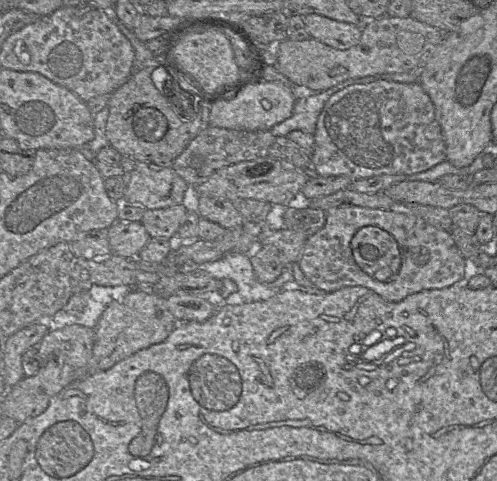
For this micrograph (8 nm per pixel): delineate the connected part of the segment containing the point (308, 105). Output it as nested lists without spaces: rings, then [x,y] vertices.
[[[419,71],[406,73],[389,73],[366,76],[361,78],[347,79],[336,86],[322,92],[304,89],[305,93],[298,96],[291,117],[276,124],[270,129],[275,137],[286,136],[291,131],[303,131],[314,135],[317,121],[327,100],[339,90],[354,84],[365,84],[376,80],[387,80],[399,83],[419,82]]]

